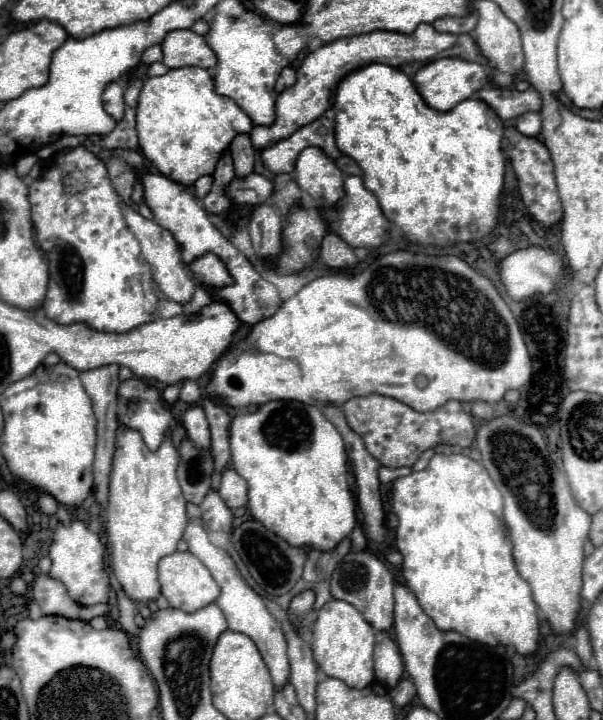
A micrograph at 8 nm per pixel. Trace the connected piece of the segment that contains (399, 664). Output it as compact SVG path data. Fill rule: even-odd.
M378 632L378 638L376 638L374 672L376 672L376 680L390 688L394 688L404 674L404 662L398 652L398 646L394 644L392 636L386 632Z

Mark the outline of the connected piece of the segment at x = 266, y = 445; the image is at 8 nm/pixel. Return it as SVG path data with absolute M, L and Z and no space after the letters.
M268 402L268 404L262 404L258 412L236 416L232 420L232 424L230 424L230 452L232 452L234 468L248 482L248 508L250 508L252 518L262 522L270 532L278 534L278 538L286 540L290 546L294 546L294 548L306 546L310 550L334 550L334 546L338 546L338 542L348 538L350 532L354 530L354 526L356 526L356 504L354 504L354 498L352 498L348 482L346 482L346 450L344 450L344 442L342 442L342 436L338 434L338 430L334 428L334 424L328 422L324 418L324 414L316 406L302 404L302 402Z

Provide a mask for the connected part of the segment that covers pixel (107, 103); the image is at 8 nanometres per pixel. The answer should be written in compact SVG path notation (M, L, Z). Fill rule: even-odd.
M112 82L110 86L106 86L104 94L102 94L102 100L104 100L104 110L116 120L120 122L122 116L124 116L124 98L122 98L122 84L120 82Z

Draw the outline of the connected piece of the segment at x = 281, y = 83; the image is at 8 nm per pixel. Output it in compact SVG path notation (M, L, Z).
M286 66L286 68L280 72L280 76L278 76L276 92L278 92L278 94L280 94L280 92L284 92L286 88L294 86L294 82L296 82L296 74L294 74L294 70L292 70L290 66Z

